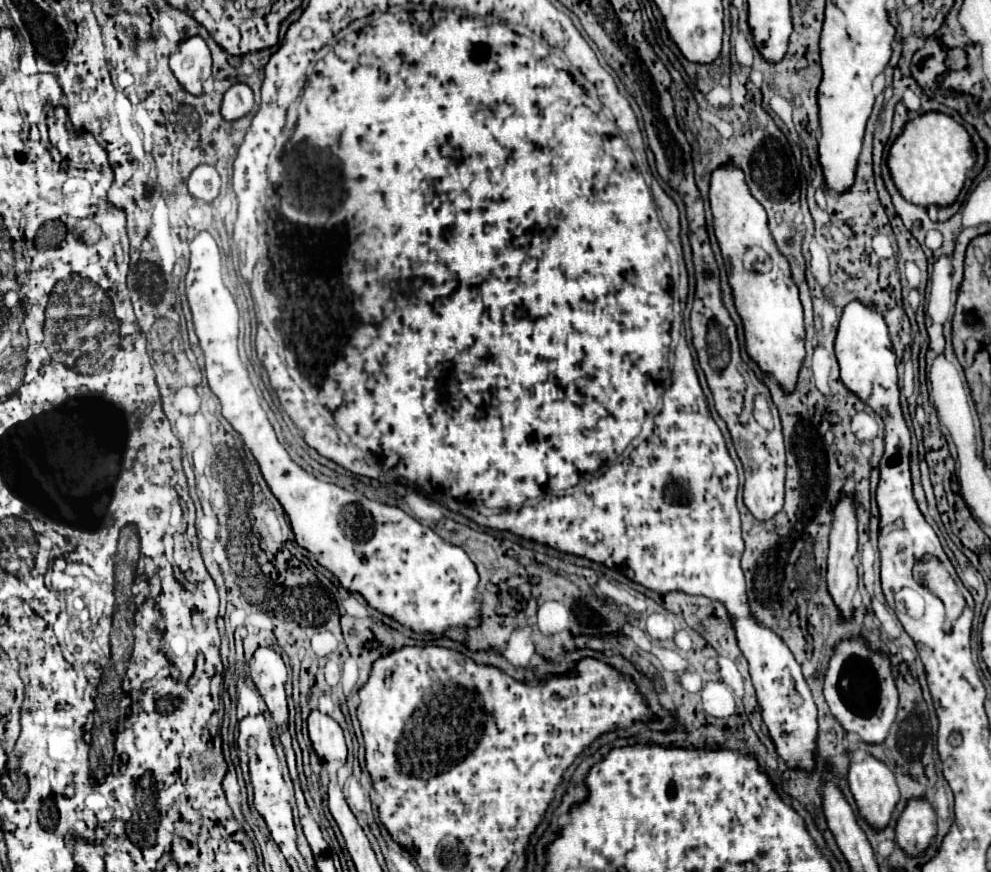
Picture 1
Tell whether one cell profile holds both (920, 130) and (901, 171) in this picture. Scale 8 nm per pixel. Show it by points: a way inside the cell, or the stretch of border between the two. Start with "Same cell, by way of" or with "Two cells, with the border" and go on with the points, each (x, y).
Same cell, by way of (906, 151)

